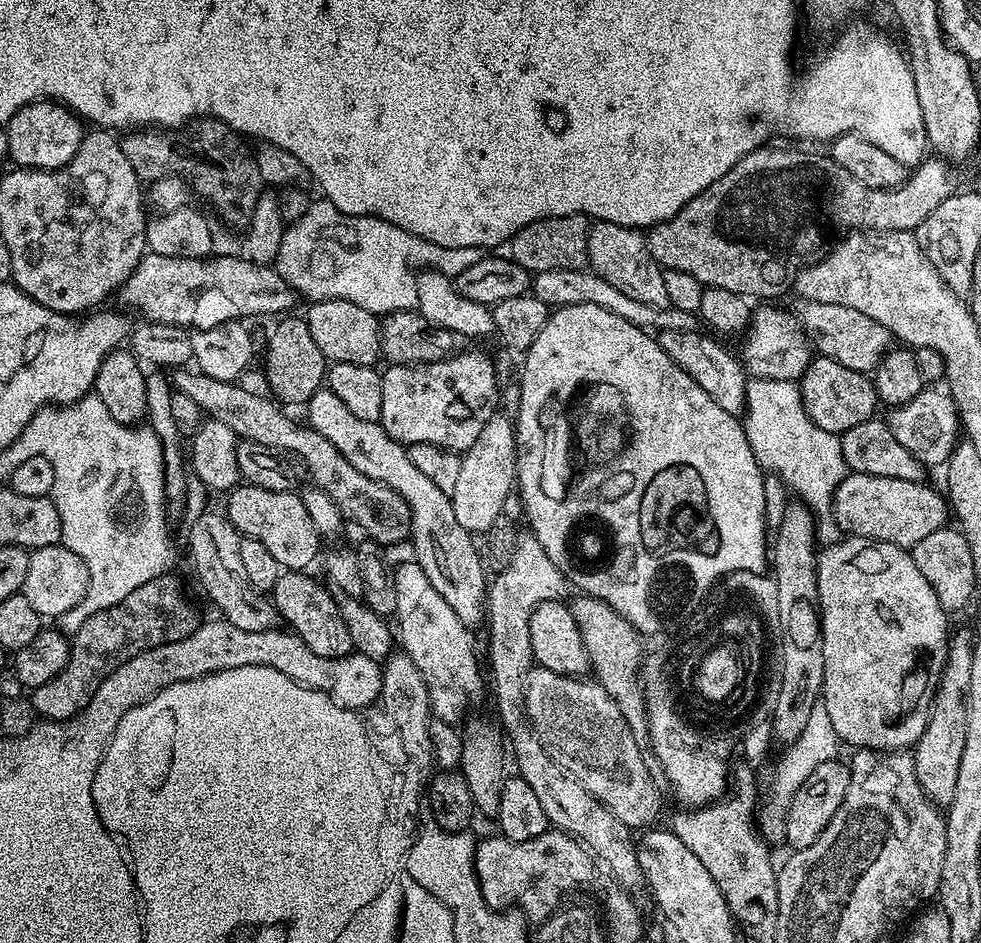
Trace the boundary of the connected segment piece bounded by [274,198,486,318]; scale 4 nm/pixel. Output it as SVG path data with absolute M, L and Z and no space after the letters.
M320 198L318 202L309 203L307 212L300 217L299 220L293 220L285 227L282 234L281 244L278 246L277 256L274 261L274 269L282 278L286 280L290 287L294 288L301 297L312 296L308 298L319 298L321 300L345 300L346 302L354 302L354 306L362 306L362 310L373 312L377 318L383 318L390 312L407 312L415 309L418 305L418 279L419 270L439 270L444 276L455 278L462 274L468 266L473 266L485 255L483 248L467 248L466 246L458 246L457 248L443 248L437 244L432 244L429 240L423 240L417 236L410 235L406 230L402 230L398 226L394 226L390 222L386 222L377 216L351 216L350 214L342 214L329 200Z

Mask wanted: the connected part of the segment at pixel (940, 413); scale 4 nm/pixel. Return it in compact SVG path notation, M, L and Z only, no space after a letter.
M932 386L925 387L910 402L893 407L891 412L892 417L887 417L886 423L894 438L898 438L898 442L902 442L902 446L906 446L906 450L910 450L910 454L914 454L914 458L921 460L925 466L943 465L961 439L960 411L947 391L935 392Z

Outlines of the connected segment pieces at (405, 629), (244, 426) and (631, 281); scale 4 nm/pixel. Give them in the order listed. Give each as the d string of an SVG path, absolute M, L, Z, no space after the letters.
M414 562L395 565L392 577L394 578L394 590L398 598L396 615L394 617L395 631L398 633L398 644L402 652L410 657L418 673L425 679L429 690L429 706L432 708L432 716L447 724L459 725L460 719L468 712L468 707L480 696L480 668L476 665L476 656L472 653L472 636L469 625L463 624L450 610L450 605L438 590L434 590L430 578L426 578L426 570Z
M188 366L177 367L171 373L170 379L175 391L186 394L186 398L190 398L190 402L198 402L201 413L204 413L207 419L217 420L225 426L230 426L230 430L234 430L234 434L241 441L253 440L253 442L260 443L273 453L289 452L294 459L300 460L301 466L308 471L308 476L312 479L309 481L315 487L324 491L336 503L337 507L340 508L343 519L348 522L353 520L364 531L364 534L375 540L377 544L389 546L388 544L396 544L399 540L407 541L409 539L412 530L412 510L406 501L394 490L390 490L390 486L386 486L374 478L366 478L366 474L362 474L362 470L354 470L354 466L350 466L350 462L346 462L346 458L333 444L326 442L326 438L322 438L322 434L318 434L313 428L309 428L307 423L295 424L290 417L284 416L285 409L280 407L273 399L270 399L267 395L264 395L265 397L259 396L258 393L243 388L243 383L210 378L205 372L193 370Z
M595 221L588 229L588 264L591 271L606 278L610 286L618 286L618 290L630 294L630 298L638 298L638 302L646 302L651 308L669 307L664 272L652 261L647 235L641 229Z

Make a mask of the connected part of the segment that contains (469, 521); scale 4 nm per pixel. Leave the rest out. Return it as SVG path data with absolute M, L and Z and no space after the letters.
M497 414L486 422L482 434L478 434L474 446L460 456L462 471L458 473L458 483L451 492L454 518L473 534L487 533L488 528L505 511L504 503L508 495L513 495L516 482L516 429L513 421L503 414Z

